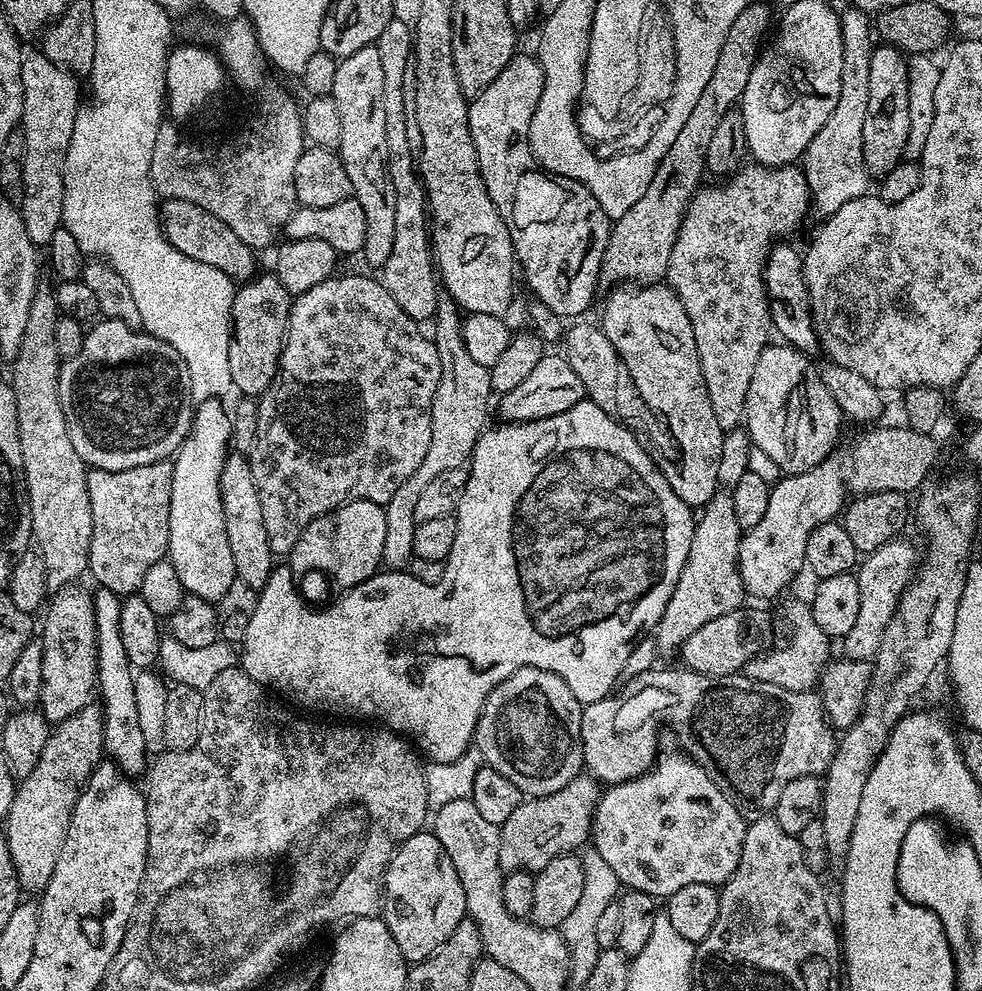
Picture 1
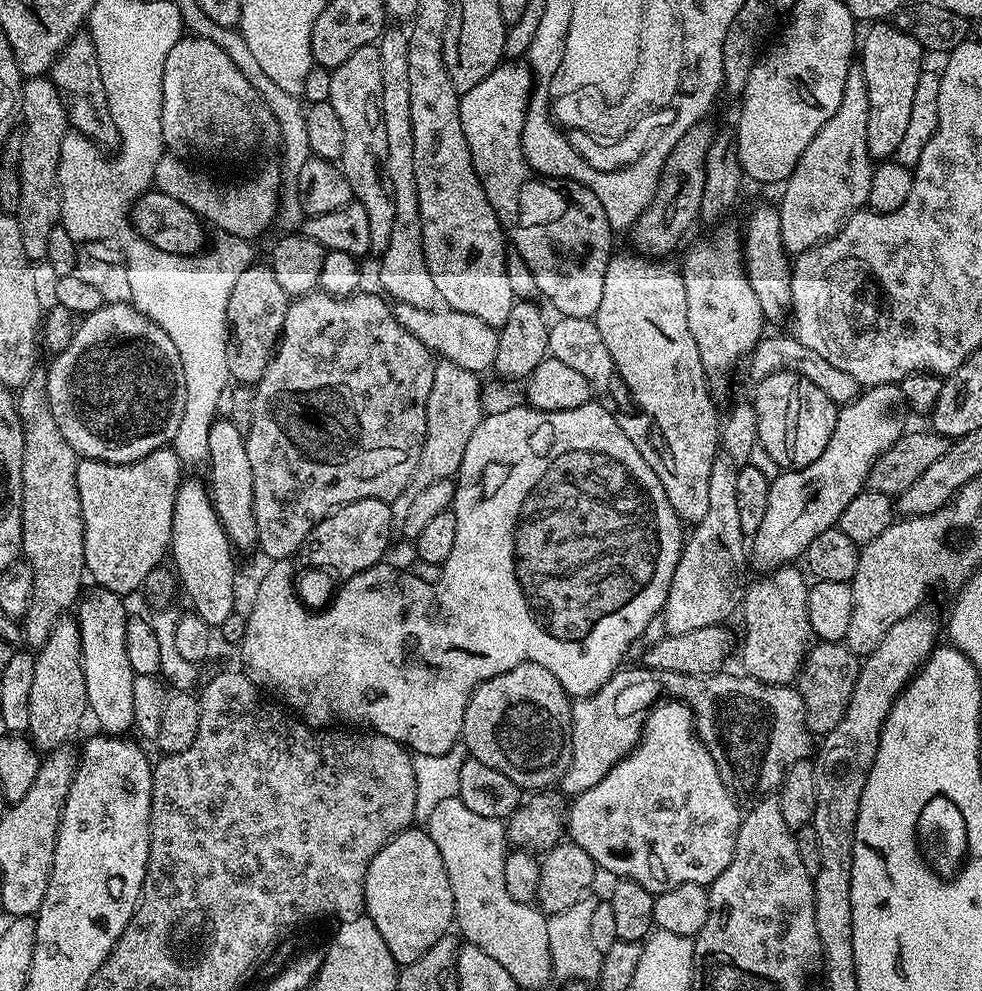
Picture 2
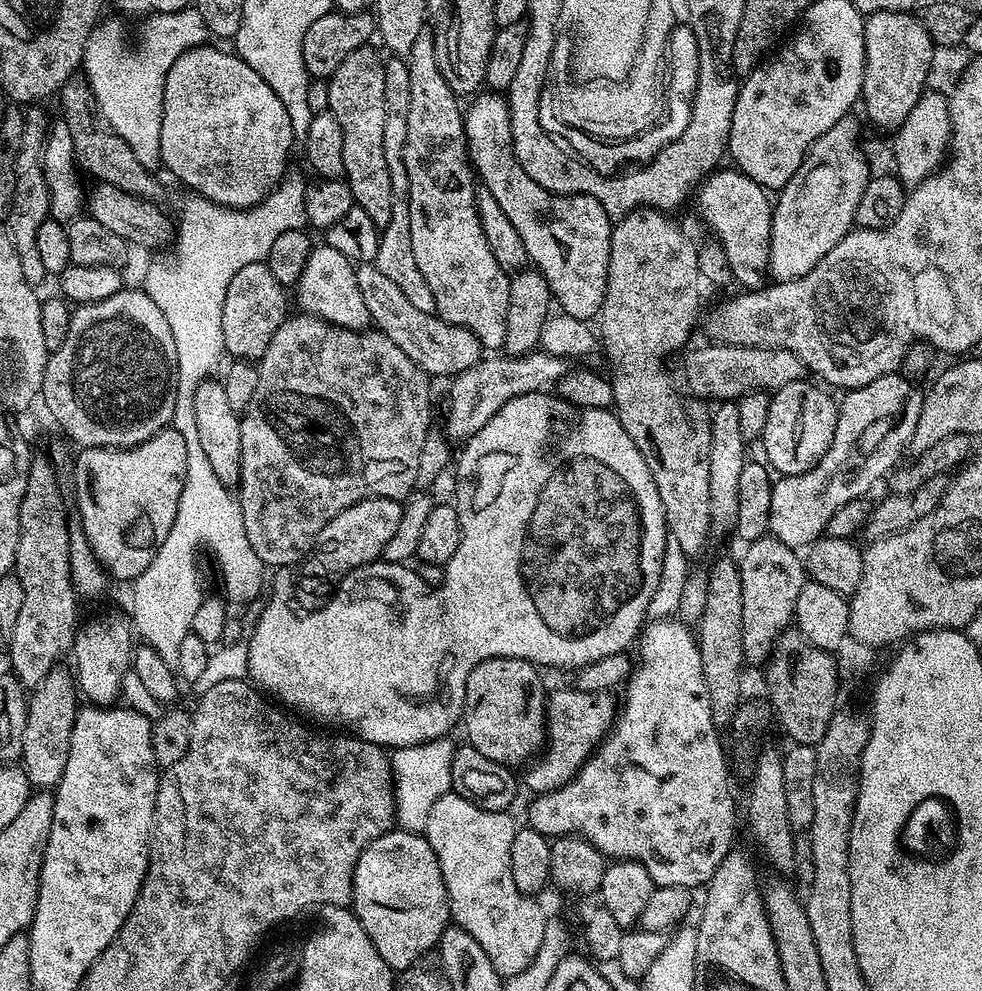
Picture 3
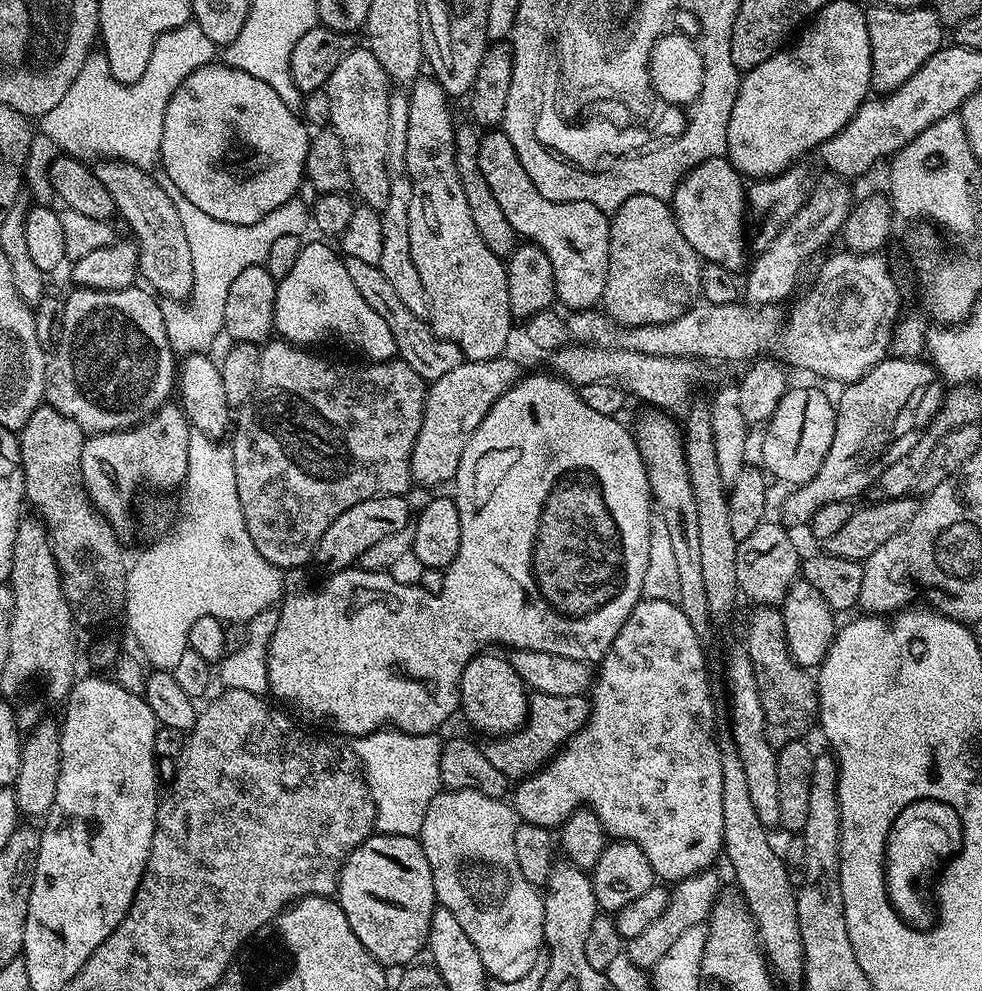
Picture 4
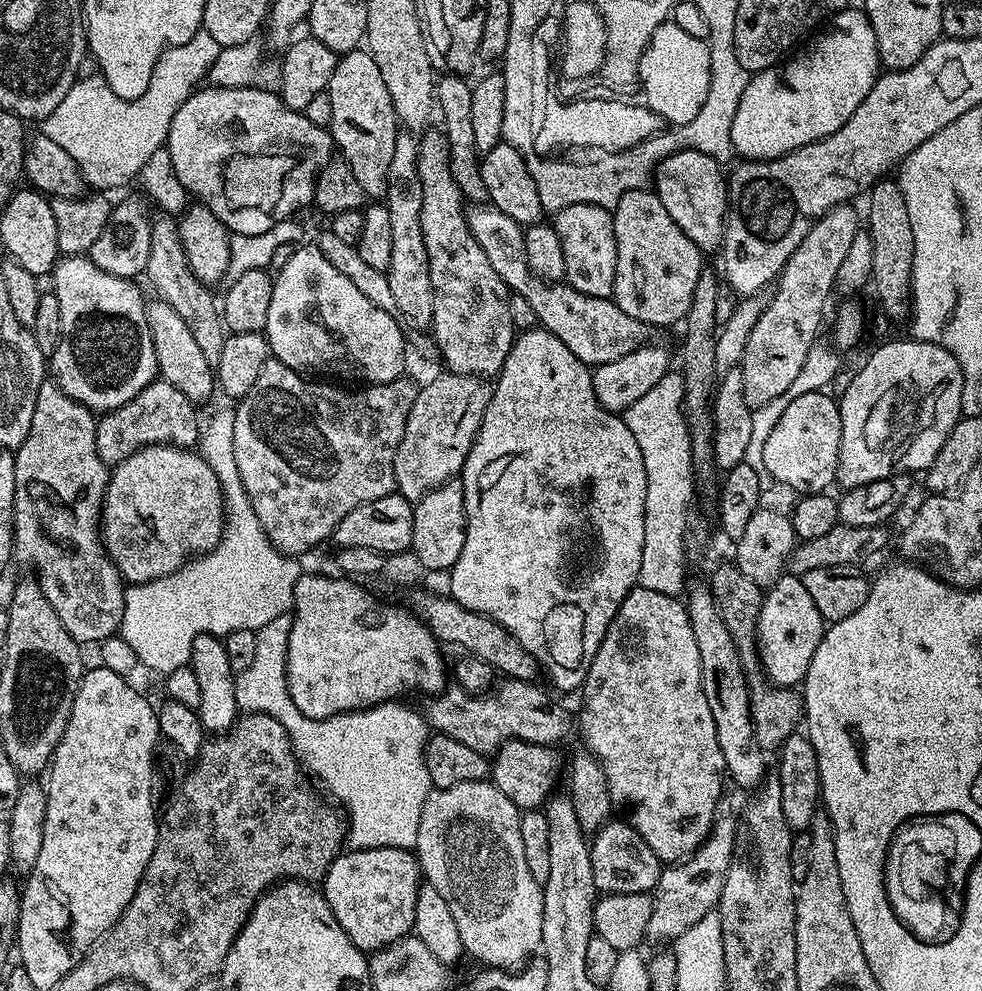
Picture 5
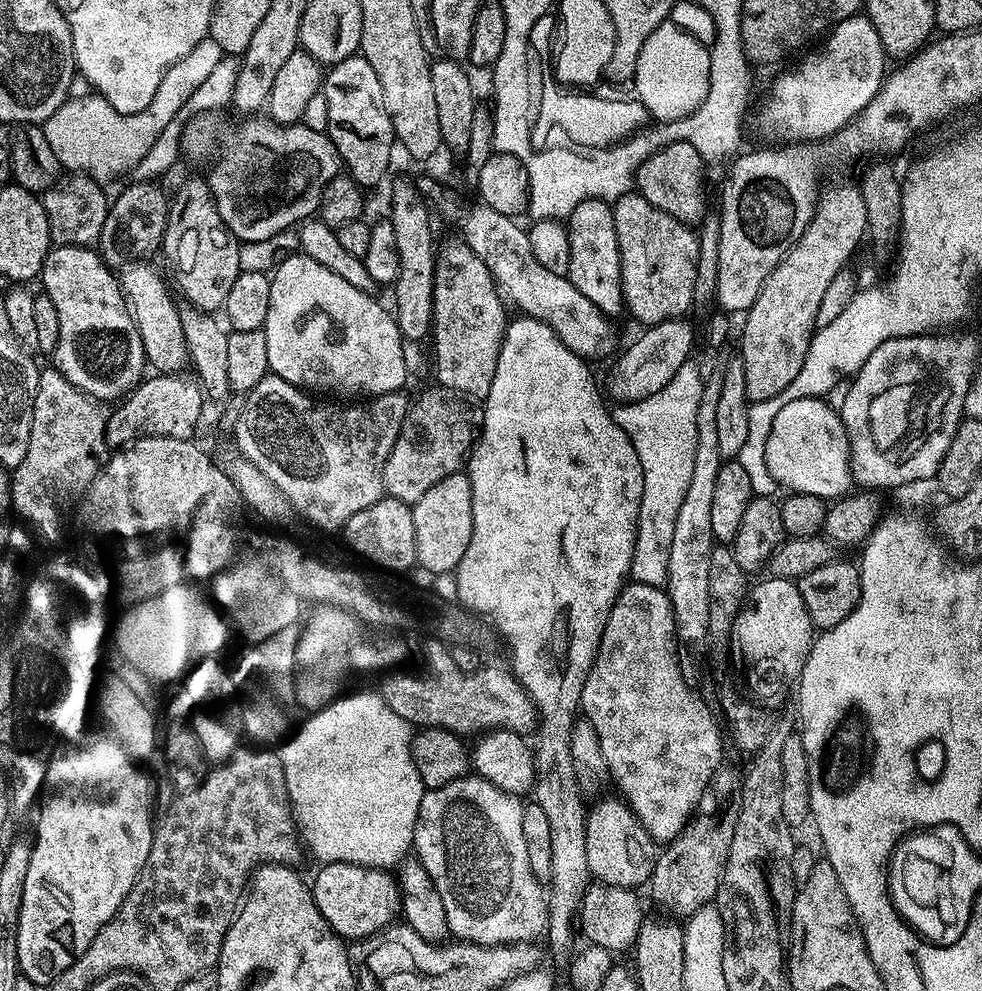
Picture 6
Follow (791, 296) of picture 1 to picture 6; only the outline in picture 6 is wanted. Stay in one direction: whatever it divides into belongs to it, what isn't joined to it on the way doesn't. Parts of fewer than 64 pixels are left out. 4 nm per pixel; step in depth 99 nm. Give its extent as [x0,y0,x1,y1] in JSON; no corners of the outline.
[635,142,708,226]

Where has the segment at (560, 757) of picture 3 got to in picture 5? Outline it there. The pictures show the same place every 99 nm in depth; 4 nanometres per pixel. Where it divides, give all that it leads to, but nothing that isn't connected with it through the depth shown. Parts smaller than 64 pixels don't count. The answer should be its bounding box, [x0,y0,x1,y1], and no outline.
[426,679,568,754]

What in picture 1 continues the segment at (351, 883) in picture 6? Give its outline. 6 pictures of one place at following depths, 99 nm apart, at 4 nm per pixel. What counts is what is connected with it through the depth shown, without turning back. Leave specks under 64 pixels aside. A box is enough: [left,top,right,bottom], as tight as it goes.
[382,831,467,960]

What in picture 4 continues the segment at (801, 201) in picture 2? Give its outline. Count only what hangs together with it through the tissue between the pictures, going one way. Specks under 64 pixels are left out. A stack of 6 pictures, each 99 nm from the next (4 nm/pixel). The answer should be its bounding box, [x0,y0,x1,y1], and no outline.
[744,182,851,306]

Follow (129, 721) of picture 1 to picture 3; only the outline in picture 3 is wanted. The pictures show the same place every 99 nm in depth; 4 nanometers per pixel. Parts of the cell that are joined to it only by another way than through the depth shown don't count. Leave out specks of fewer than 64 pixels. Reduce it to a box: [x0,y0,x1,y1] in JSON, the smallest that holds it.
[70,612,134,706]

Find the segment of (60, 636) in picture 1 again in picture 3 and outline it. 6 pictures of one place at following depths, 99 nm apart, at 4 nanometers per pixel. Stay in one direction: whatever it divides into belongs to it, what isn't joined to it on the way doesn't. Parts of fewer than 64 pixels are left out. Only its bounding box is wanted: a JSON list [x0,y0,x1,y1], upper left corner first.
[20,666,78,790]

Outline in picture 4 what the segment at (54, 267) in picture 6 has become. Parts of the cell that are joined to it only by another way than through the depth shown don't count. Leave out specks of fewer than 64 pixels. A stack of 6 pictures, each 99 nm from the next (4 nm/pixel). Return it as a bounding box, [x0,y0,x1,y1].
[44,288,178,433]

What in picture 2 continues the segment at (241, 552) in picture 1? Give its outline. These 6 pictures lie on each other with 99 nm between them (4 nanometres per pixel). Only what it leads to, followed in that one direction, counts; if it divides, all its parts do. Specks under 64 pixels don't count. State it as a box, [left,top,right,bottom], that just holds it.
[207,418,260,551]

